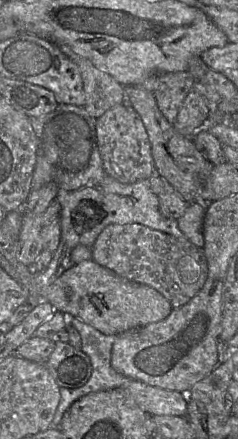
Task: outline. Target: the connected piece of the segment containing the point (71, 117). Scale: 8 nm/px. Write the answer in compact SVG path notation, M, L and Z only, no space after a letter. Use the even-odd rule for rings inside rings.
M59 104L52 112L43 116L30 118L32 127L37 138L37 161L32 179L32 190L39 190L49 182L55 182L58 185L57 199L61 205L61 239L56 251L47 268L41 272L36 272L35 279L40 279L43 284L52 283L66 269L74 265L71 254L75 247L84 245L92 248L98 235L108 224L141 224L150 229L154 229L175 238L185 238L178 227L176 220L164 217L160 211L159 201L153 193L149 180L141 180L133 184L124 184L109 176L102 163L102 158L97 145L96 138L96 118L90 116L83 106L72 104ZM81 217L84 222L99 219L103 222L97 222L87 231L85 228L80 230L75 226L76 219Z

